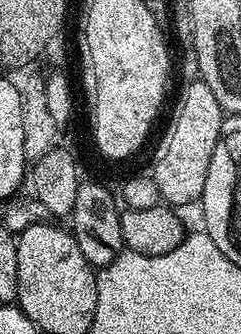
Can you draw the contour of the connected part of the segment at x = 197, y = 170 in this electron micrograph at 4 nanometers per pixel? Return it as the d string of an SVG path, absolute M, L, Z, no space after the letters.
M201 81L186 83L178 100L174 103L174 112L166 123L166 132L158 139L158 148L154 151L152 174L156 189L160 189L160 200L174 209L182 209L185 203L197 204L204 193L204 181L208 181L208 165L212 165L212 153L222 136L224 112L212 94L212 89Z

